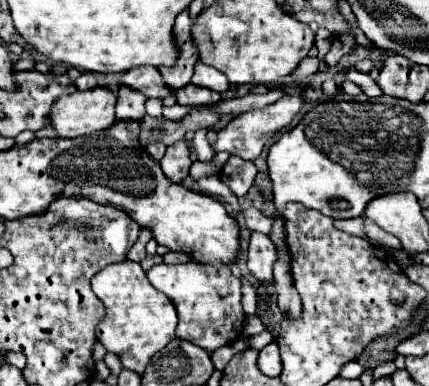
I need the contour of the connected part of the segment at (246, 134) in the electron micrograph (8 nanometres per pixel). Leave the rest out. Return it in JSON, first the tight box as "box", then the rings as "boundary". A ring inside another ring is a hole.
{"box":[213,95,303,161],"boundary":[[[283,95],[279,101],[263,107],[263,109],[247,111],[245,115],[239,115],[233,121],[229,121],[229,125],[217,133],[217,143],[213,145],[213,149],[215,151],[229,151],[231,155],[239,155],[241,159],[255,161],[261,155],[267,141],[293,121],[293,117],[299,113],[301,105],[303,105],[301,95]]]}

